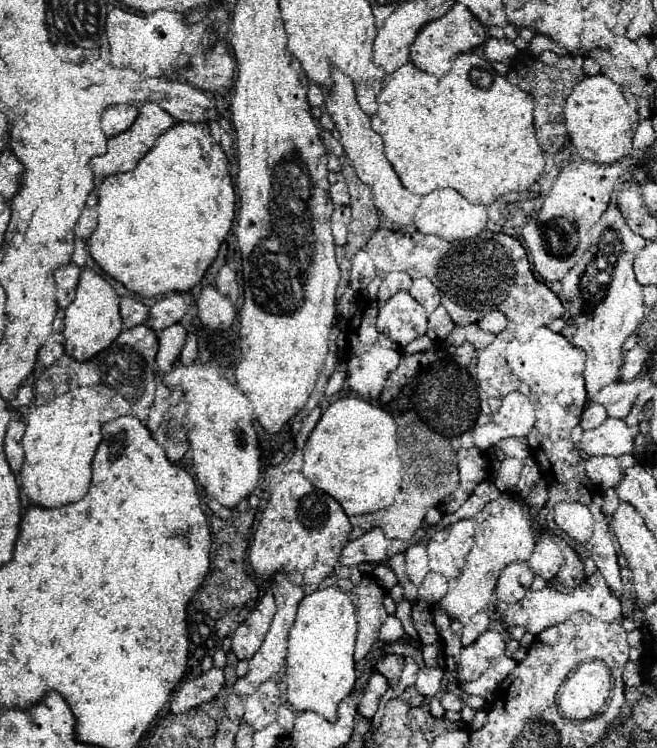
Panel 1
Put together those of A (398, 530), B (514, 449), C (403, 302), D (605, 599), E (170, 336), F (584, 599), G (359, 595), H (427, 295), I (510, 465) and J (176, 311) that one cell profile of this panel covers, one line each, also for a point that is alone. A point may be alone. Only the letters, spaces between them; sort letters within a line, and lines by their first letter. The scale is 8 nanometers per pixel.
A
B
C
D F
E
G
H
I
J

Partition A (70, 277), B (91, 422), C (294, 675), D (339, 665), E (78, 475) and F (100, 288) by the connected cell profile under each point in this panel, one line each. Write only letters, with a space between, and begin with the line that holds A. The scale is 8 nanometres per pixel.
A
B E
C D
F

